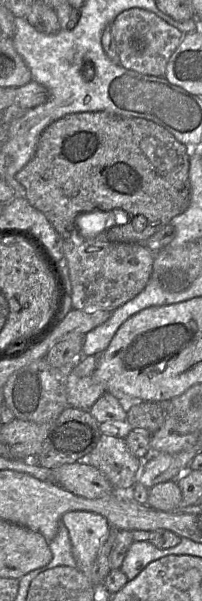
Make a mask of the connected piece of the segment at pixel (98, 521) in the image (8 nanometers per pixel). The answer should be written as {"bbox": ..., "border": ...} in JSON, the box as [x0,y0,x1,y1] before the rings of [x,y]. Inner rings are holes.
{"bbox":[60,511,110,580],"border":[[[88,511],[65,513],[60,522],[68,531],[77,569],[91,580],[96,555],[110,530],[102,515]]]}

